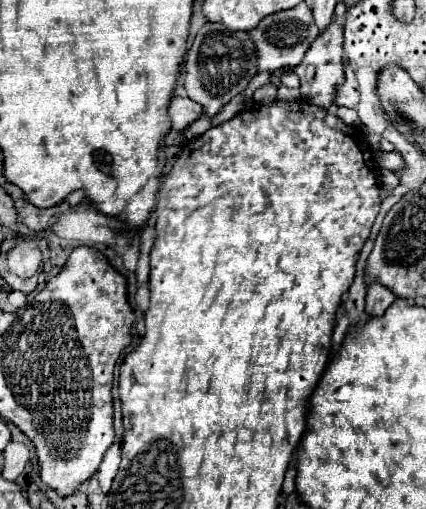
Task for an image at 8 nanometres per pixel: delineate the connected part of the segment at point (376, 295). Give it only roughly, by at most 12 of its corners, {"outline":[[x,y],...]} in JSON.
{"outline":[[368,282],[366,314],[384,314],[396,300],[380,282]]}

